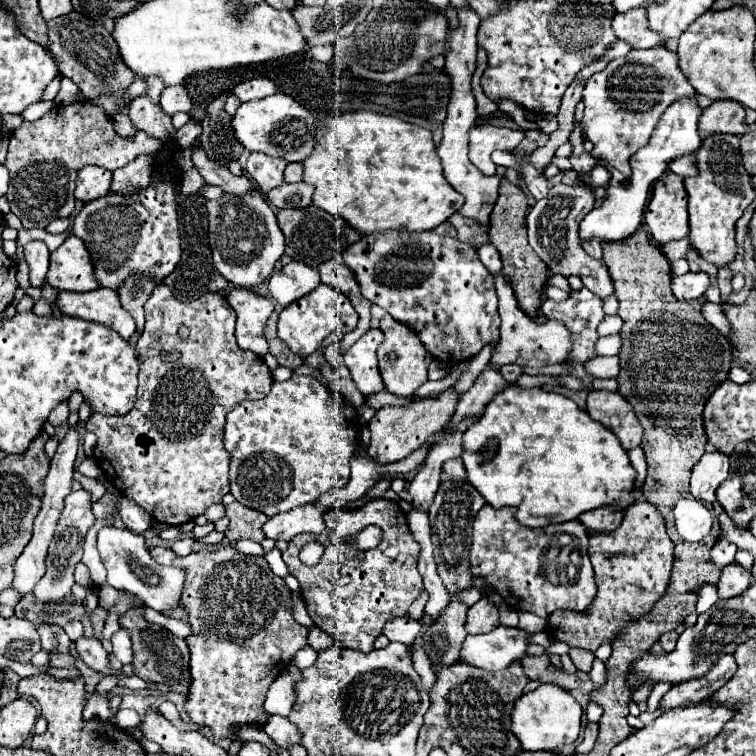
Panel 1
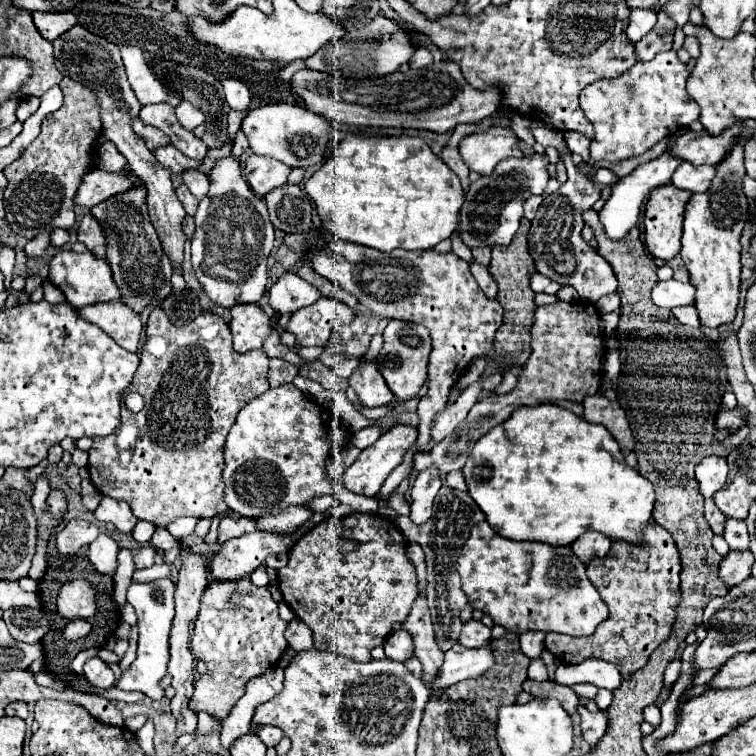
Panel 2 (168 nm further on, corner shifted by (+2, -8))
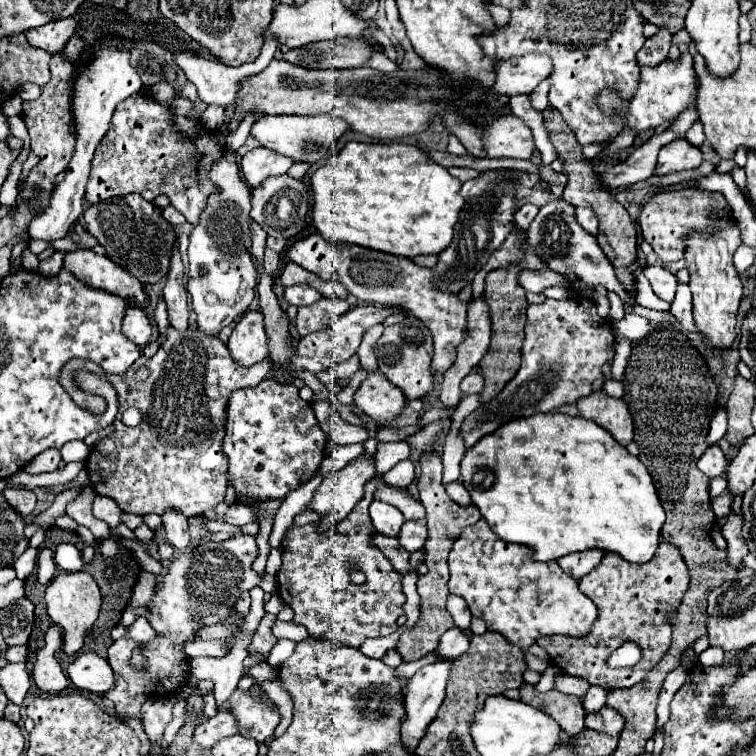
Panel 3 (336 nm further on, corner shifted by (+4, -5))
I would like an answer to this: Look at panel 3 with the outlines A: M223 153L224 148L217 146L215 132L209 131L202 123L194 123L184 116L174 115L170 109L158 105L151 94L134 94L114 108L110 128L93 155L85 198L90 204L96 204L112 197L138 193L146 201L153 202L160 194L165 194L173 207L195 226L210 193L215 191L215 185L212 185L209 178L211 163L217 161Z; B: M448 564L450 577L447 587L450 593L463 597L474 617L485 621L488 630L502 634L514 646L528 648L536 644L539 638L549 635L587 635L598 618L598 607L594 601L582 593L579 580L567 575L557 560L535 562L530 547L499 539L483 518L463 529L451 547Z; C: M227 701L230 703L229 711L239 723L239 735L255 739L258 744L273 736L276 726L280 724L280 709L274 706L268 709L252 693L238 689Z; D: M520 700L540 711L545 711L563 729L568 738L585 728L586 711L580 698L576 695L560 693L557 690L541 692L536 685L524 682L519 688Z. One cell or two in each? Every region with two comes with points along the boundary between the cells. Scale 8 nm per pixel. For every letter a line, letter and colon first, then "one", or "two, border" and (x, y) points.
A: one
B: one
C: one
D: one

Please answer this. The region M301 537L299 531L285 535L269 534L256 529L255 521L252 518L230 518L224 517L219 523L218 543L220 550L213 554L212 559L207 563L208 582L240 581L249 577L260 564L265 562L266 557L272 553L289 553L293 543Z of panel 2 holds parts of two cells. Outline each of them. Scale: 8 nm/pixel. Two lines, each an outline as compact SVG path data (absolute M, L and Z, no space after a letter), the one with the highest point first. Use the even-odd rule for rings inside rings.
M224 517L219 523L219 536L217 542L221 545L227 540L238 538L239 536L243 536L243 534L248 534L256 530L255 521L252 518Z
M256 530L243 534L238 538L232 538L220 545L220 550L213 554L212 559L207 563L208 582L240 581L249 577L260 564L265 562L266 557L272 553L289 553L293 543L301 537L299 531L294 531L285 535L269 534Z

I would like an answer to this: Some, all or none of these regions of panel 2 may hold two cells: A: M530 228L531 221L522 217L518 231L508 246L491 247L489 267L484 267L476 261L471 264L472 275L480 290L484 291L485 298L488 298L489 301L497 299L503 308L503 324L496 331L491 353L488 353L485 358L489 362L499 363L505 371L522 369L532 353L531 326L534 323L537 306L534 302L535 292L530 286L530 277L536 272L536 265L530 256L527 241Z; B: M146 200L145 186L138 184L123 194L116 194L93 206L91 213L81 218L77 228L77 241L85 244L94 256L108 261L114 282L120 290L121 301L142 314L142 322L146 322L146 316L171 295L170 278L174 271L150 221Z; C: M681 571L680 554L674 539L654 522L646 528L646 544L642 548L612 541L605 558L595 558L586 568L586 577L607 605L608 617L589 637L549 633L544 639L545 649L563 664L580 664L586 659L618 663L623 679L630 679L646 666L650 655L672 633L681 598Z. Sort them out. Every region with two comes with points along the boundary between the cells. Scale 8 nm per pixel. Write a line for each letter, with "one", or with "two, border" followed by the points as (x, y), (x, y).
A: two, border (488, 267), (487, 270), (496, 283), (497, 298)
B: two, border (91, 213), (103, 234), (104, 255), (106, 258)
C: one

